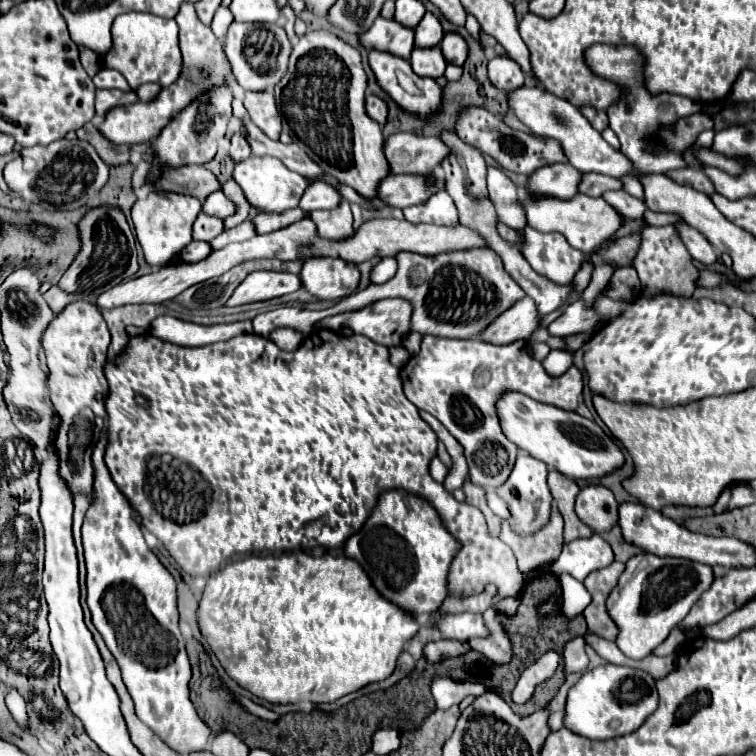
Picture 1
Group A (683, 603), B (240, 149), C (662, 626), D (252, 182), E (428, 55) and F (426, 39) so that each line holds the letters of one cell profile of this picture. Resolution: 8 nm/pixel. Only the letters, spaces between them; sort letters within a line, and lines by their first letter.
A C
B
D
E
F

